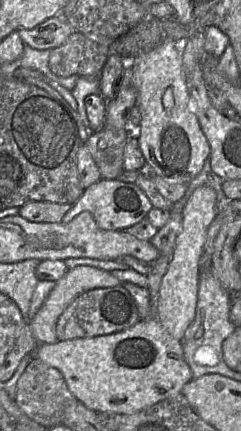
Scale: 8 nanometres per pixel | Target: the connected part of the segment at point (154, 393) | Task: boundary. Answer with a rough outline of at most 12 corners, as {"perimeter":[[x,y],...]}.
{"perimeter":[[182,213],[149,240],[150,317],[112,334],[38,344],[71,394],[133,414],[192,380],[156,318]]}

